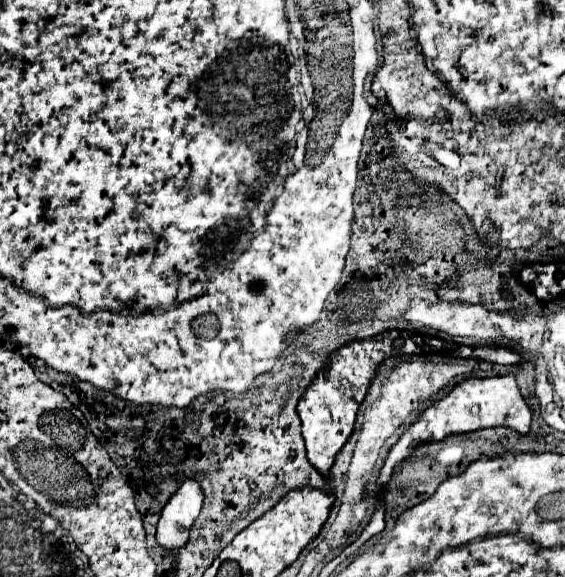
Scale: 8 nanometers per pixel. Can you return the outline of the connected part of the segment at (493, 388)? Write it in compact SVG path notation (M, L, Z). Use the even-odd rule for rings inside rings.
M488 377L488 379L464 379L444 399L428 407L420 419L406 431L416 443L442 441L452 433L470 433L486 427L508 427L520 435L528 433L532 413L524 403L514 377Z

